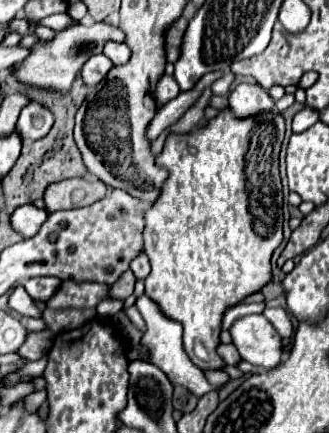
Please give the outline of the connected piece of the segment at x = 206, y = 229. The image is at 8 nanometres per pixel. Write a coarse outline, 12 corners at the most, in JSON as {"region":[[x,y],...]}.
{"region":[[282,113],[170,133],[146,295],[200,369],[282,243]]}

